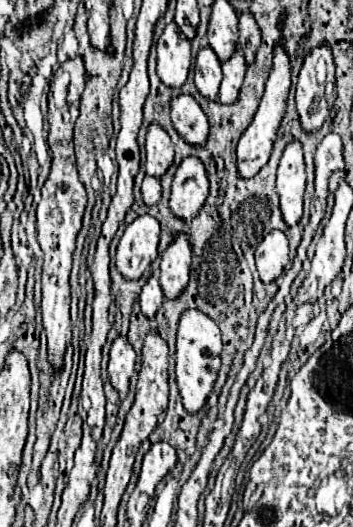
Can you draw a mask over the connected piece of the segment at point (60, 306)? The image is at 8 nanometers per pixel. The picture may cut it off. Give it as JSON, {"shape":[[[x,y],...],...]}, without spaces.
{"shape":[[[80,58],[68,60],[60,66],[56,74],[66,72],[70,76],[66,100],[56,102],[56,98],[48,98],[48,122],[50,122],[50,134],[48,144],[52,150],[52,170],[48,180],[42,186],[42,200],[36,208],[36,230],[38,230],[38,242],[42,246],[44,265],[41,276],[42,301],[41,314],[44,320],[44,330],[48,338],[48,352],[50,362],[54,368],[62,366],[62,354],[70,338],[70,286],[68,276],[72,268],[72,252],[76,248],[76,236],[82,228],[82,214],[86,208],[86,192],[76,172],[76,158],[74,158],[74,122],[78,118],[78,106],[80,106],[80,94],[86,84],[84,64]]]}

